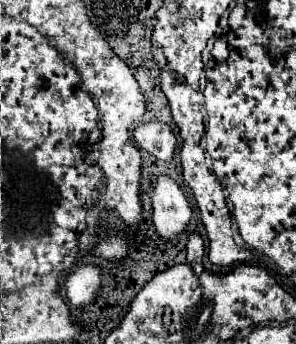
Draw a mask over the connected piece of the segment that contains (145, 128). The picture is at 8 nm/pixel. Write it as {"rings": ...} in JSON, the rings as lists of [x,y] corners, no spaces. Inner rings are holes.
{"rings":[[[158,120],[138,124],[134,128],[134,140],[138,142],[138,146],[142,150],[150,152],[152,156],[156,156],[162,162],[168,162],[174,158],[176,136],[174,136],[170,126],[158,122]]]}

